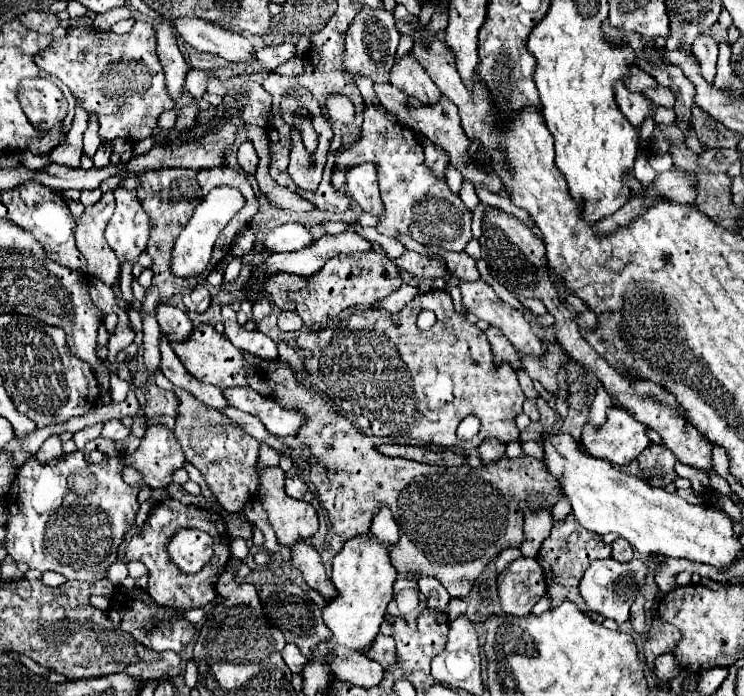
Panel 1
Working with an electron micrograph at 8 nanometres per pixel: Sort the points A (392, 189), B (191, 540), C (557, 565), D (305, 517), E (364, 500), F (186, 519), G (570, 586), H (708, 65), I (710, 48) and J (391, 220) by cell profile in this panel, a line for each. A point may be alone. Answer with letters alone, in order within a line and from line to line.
A J
B
C G
D
E
F
H I

